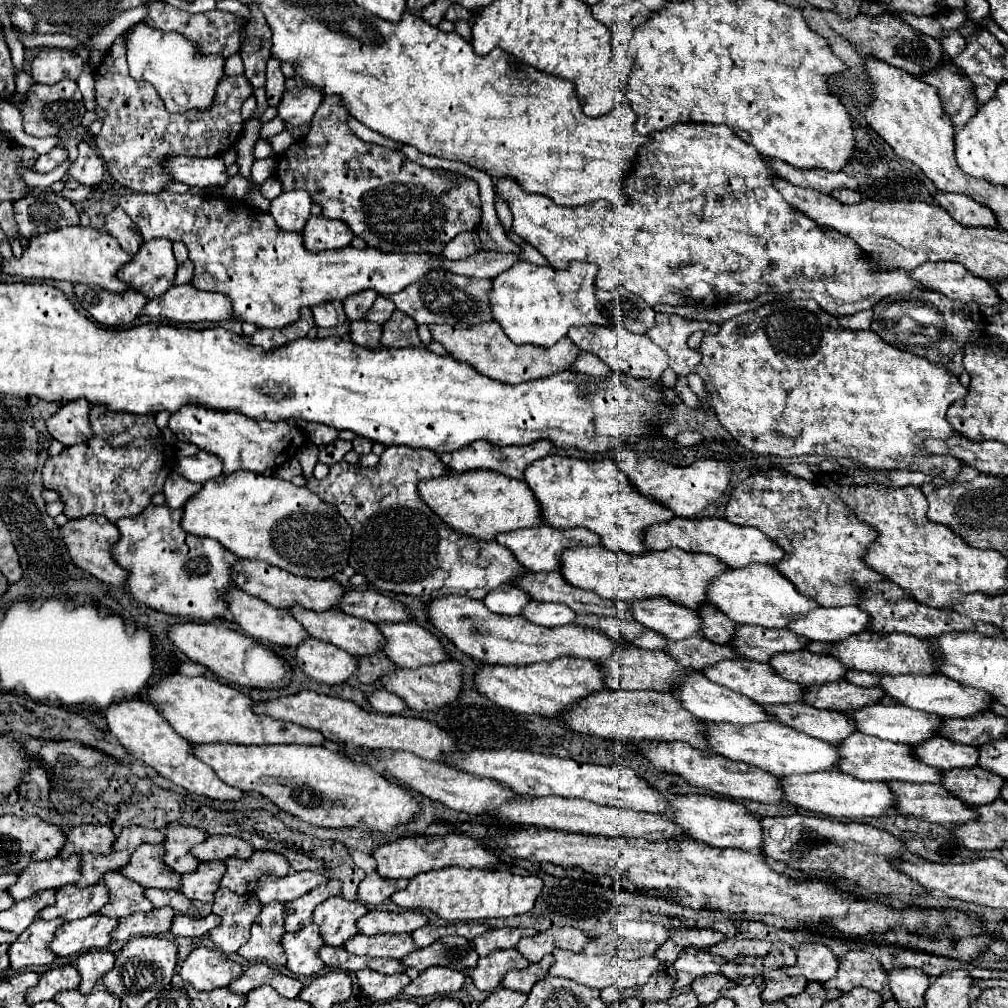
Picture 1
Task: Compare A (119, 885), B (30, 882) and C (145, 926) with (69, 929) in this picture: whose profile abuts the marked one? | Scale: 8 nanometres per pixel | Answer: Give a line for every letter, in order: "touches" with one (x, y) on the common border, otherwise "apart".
A: touches (107, 916)
B: apart
C: touches (113, 930)

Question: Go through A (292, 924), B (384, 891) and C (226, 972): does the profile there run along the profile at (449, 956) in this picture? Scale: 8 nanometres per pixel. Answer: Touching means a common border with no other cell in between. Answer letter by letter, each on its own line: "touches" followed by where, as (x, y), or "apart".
A: apart
B: apart
C: apart

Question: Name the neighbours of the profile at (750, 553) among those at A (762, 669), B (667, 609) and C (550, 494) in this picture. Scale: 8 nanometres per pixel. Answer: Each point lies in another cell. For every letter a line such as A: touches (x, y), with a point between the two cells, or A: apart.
A: apart
B: apart
C: touches (651, 526)

